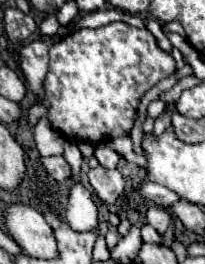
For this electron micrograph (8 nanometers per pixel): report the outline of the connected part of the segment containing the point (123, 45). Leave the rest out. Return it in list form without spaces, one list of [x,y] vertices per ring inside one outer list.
[[[124,21],[98,29],[80,29],[50,47],[50,67],[44,79],[50,107],[44,109],[34,103],[28,111],[28,121],[30,125],[36,125],[46,113],[54,131],[68,139],[88,143],[130,135],[144,93],[172,73],[172,55],[158,49],[156,39],[148,29],[138,29]]]

